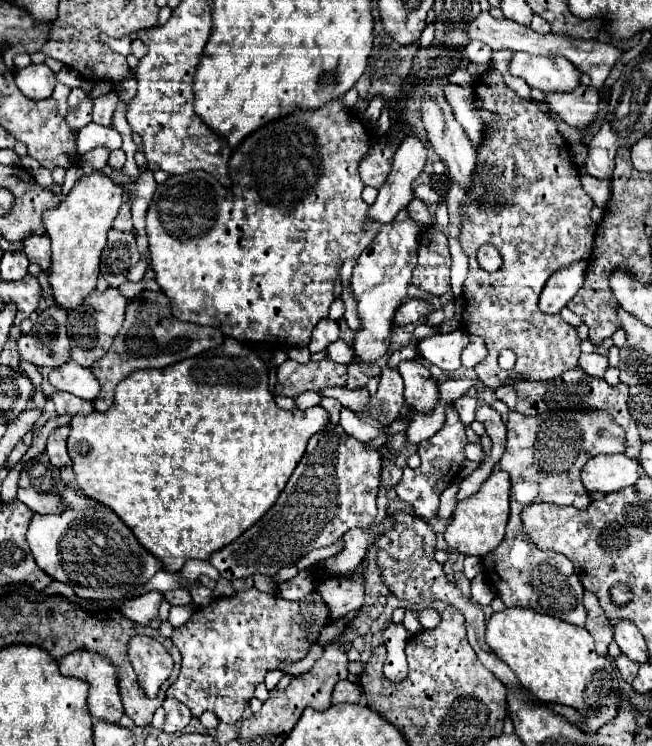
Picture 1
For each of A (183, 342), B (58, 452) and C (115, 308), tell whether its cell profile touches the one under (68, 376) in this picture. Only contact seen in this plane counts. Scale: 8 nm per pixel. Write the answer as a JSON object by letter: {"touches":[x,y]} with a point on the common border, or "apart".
{"A":{"touches":[98,382]},"B":"apart","C":{"touches":[79,364]}}

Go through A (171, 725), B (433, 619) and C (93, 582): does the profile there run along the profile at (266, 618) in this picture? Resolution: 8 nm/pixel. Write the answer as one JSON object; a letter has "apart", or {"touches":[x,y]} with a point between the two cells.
{"A":{"touches":[181,703]},"B":"apart","C":"apart"}

